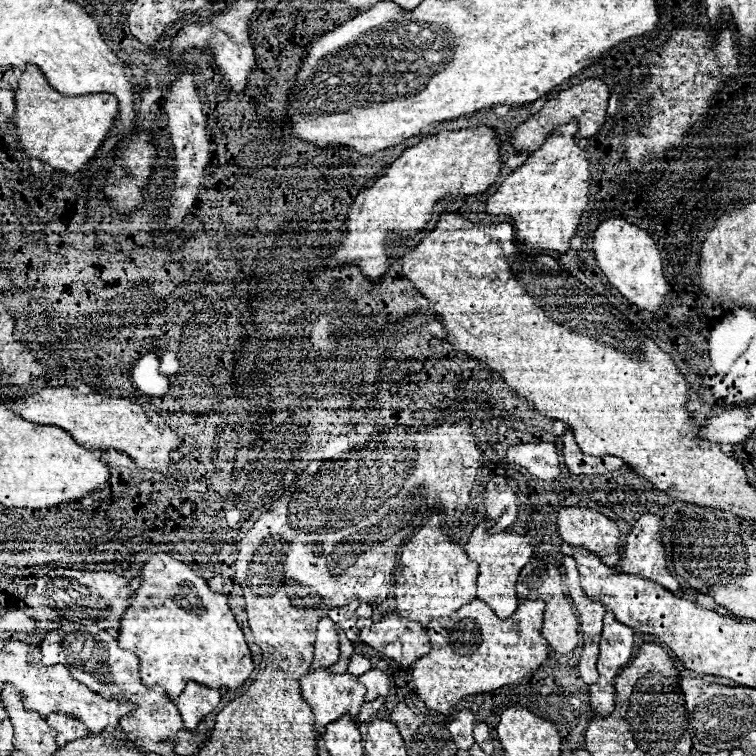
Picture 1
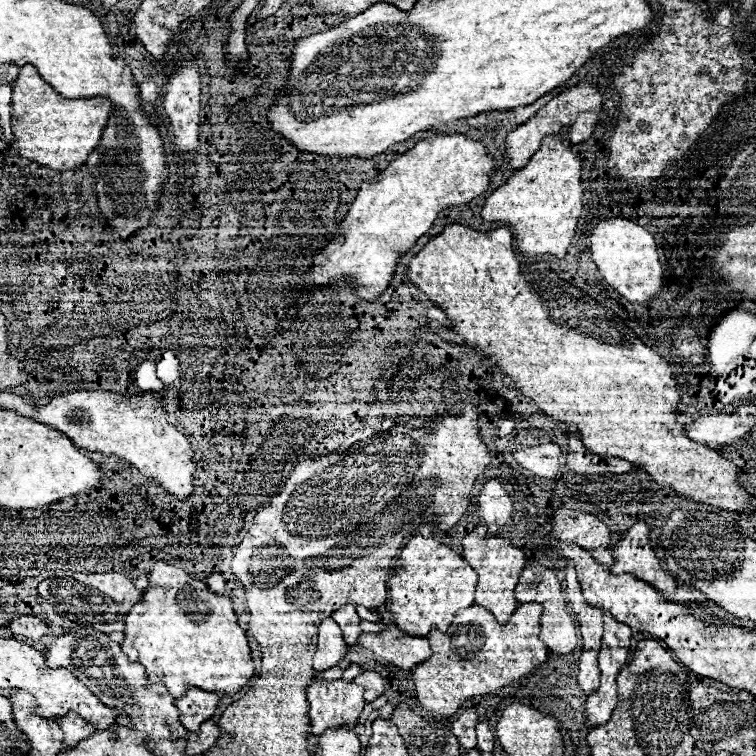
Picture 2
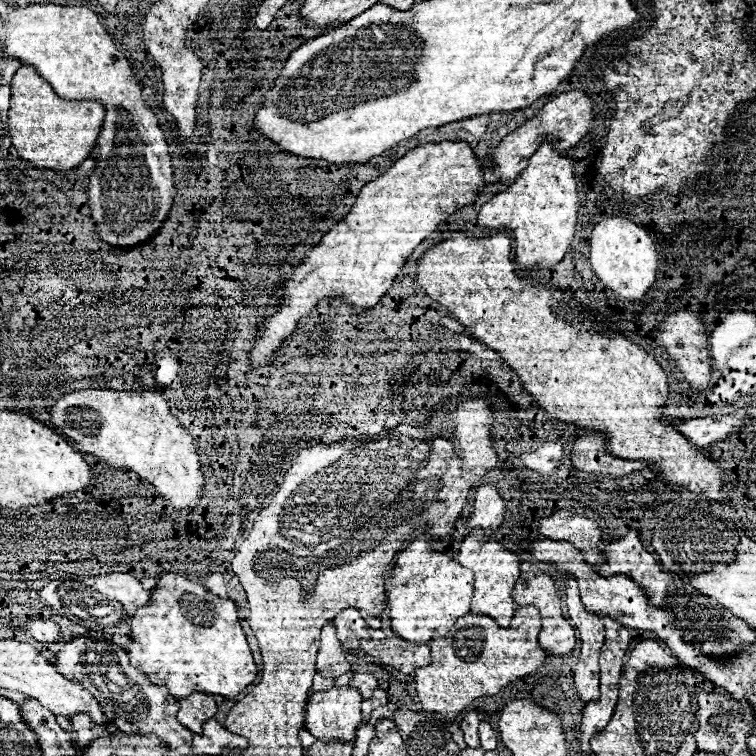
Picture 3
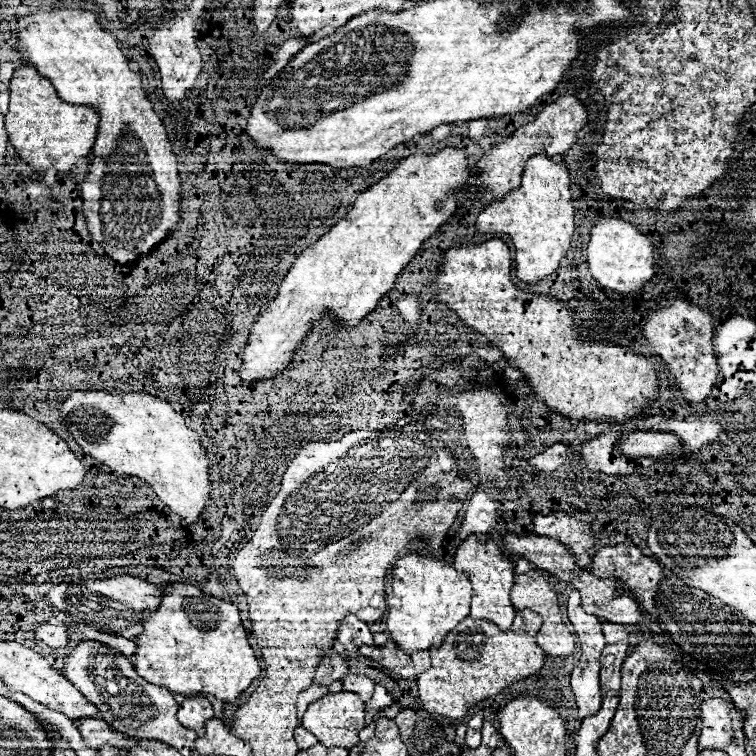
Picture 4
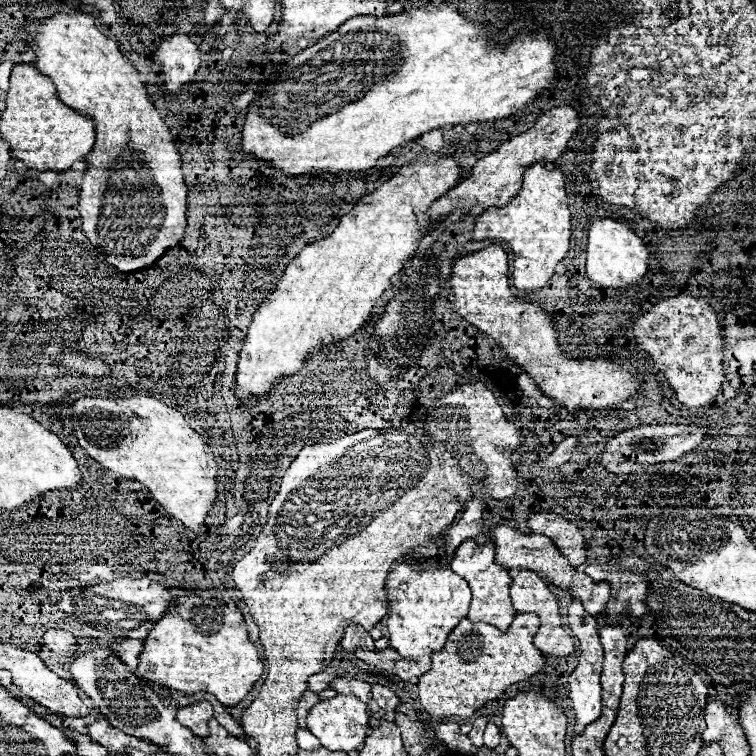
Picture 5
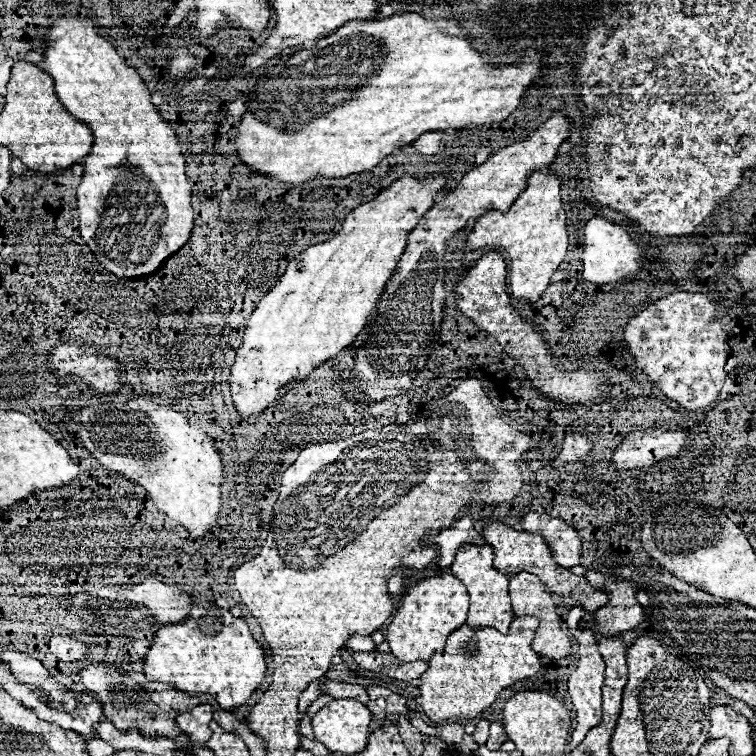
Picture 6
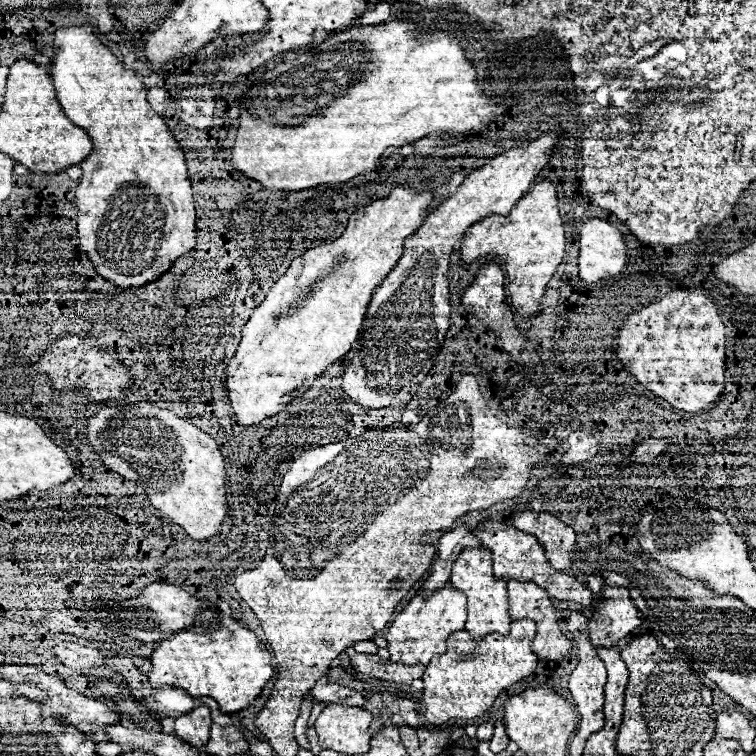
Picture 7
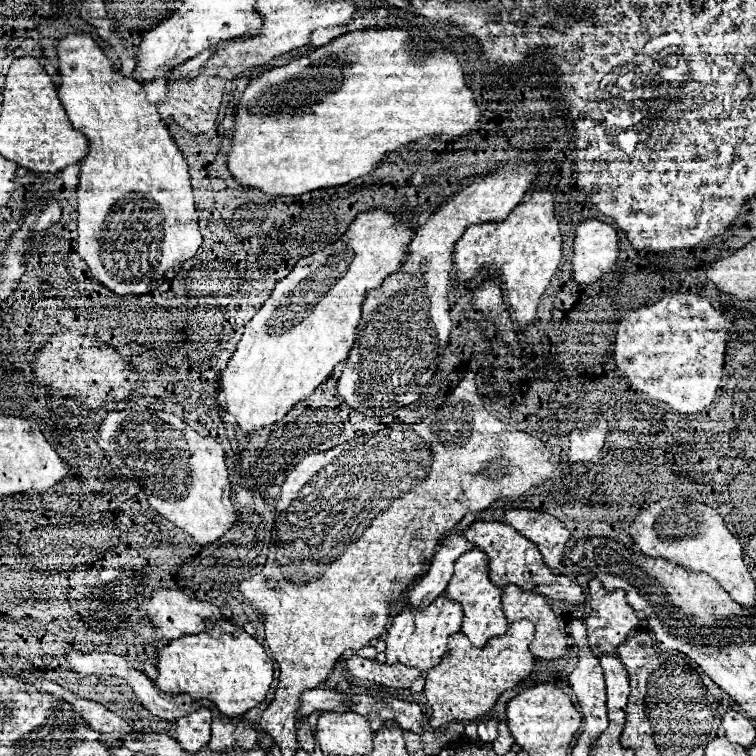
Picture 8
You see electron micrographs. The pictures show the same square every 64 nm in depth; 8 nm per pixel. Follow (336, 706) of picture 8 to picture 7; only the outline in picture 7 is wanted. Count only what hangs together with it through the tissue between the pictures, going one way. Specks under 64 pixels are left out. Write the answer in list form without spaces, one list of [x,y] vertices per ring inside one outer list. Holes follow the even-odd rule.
[[[332,682],[316,684],[308,694],[314,698],[314,702],[326,702],[326,704],[340,702],[340,704],[346,704],[346,706],[364,706],[366,704],[366,698],[358,690],[338,686],[338,684],[332,684]]]

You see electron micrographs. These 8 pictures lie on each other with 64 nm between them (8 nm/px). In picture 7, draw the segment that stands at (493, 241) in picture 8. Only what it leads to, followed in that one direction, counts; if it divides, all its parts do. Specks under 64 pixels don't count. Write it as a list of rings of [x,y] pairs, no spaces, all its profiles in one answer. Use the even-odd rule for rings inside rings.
[[[550,180],[534,182],[532,190],[524,194],[518,204],[512,208],[508,216],[492,214],[470,226],[466,238],[460,246],[462,260],[470,264],[476,258],[492,258],[506,270],[508,294],[512,296],[512,304],[516,304],[522,316],[530,316],[538,310],[540,298],[548,286],[548,280],[556,272],[562,262],[566,248],[564,224],[558,210],[556,186]]]

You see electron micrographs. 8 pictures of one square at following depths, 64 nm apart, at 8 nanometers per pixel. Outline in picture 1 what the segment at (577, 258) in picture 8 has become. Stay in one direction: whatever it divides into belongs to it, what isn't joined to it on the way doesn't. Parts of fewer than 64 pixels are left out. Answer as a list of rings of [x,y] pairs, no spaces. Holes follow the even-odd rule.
[[[622,218],[606,220],[594,232],[594,254],[606,278],[620,290],[624,298],[646,312],[658,312],[662,308],[668,284],[664,280],[660,252],[648,232]]]

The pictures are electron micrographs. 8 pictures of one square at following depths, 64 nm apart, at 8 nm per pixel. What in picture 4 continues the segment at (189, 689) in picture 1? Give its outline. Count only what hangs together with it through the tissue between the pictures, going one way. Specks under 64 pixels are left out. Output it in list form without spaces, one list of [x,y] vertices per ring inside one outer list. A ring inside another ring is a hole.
[[[204,696],[186,698],[178,708],[178,720],[182,726],[188,726],[198,736],[204,736],[204,722],[214,716],[212,704]]]

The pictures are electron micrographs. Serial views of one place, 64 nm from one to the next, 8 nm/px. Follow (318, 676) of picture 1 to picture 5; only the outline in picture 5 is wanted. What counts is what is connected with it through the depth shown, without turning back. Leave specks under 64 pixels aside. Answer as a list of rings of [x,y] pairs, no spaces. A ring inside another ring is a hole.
[[[338,694],[334,698],[328,698],[328,700],[314,704],[306,716],[306,724],[308,724],[308,730],[322,742],[324,748],[344,750],[344,752],[362,748],[364,738],[370,730],[366,704],[356,696],[344,696],[344,694]]]

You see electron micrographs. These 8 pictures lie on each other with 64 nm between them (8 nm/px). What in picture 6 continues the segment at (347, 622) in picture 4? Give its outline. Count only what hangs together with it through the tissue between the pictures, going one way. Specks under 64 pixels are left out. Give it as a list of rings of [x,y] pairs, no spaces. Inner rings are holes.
[[[356,634],[356,636],[350,636],[348,638],[346,648],[348,650],[354,650],[354,652],[372,652],[372,650],[376,650],[376,644],[374,644],[374,640],[370,636]]]

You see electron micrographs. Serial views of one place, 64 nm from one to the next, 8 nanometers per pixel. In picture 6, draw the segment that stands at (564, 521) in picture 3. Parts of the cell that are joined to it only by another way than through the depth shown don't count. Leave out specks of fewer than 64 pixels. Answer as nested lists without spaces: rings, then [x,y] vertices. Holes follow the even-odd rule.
[[[530,512],[522,520],[524,530],[532,534],[540,534],[552,548],[552,556],[556,564],[564,568],[572,568],[580,564],[580,552],[582,552],[582,542],[578,536],[578,530],[566,524],[560,518],[552,518],[550,514],[538,514]]]

